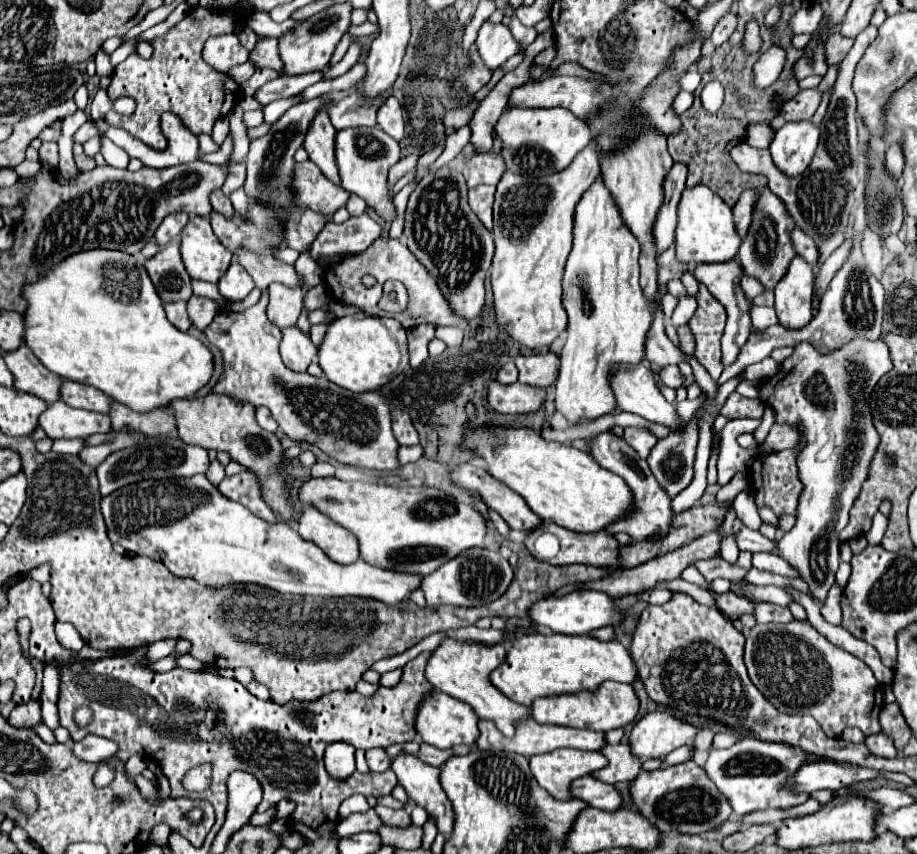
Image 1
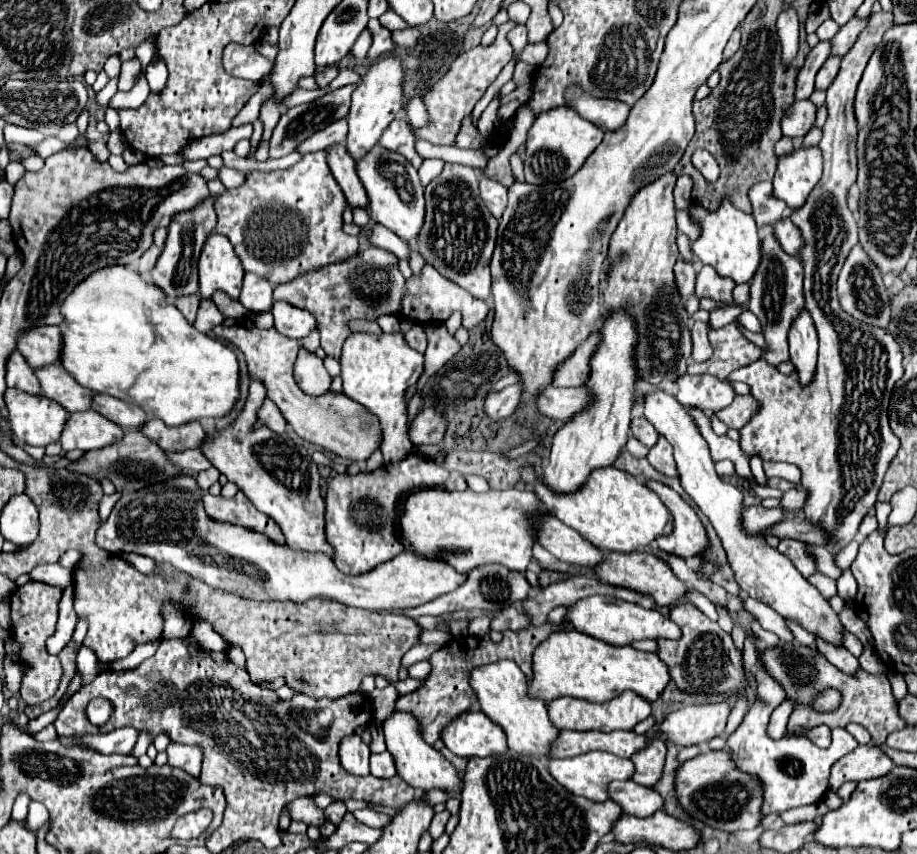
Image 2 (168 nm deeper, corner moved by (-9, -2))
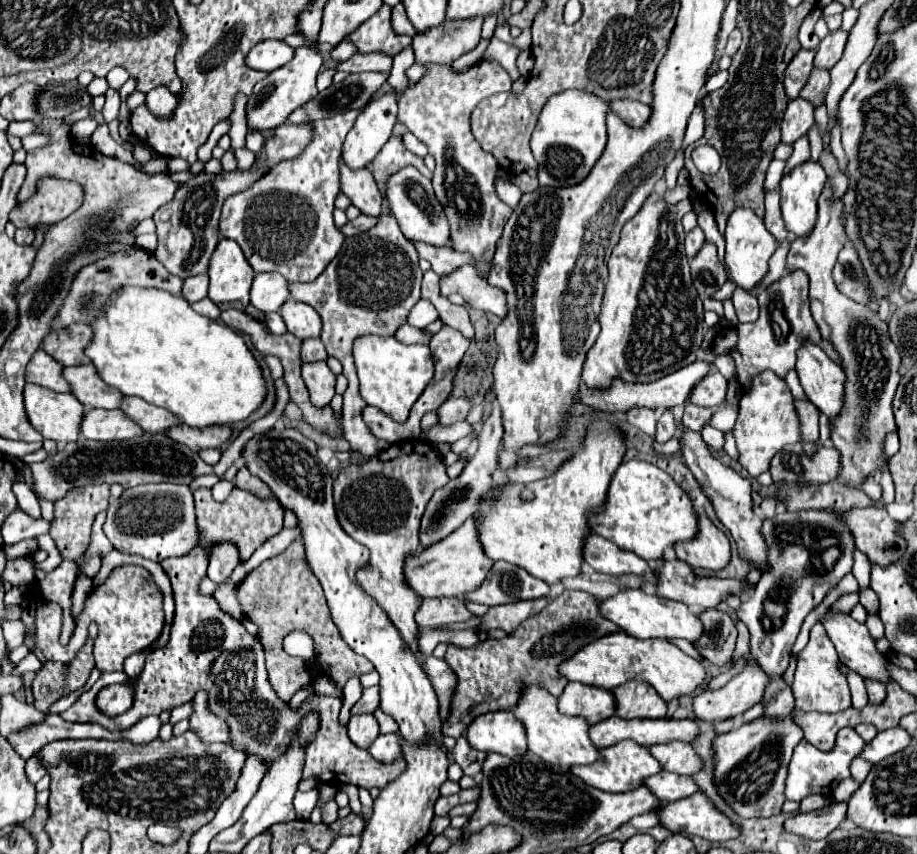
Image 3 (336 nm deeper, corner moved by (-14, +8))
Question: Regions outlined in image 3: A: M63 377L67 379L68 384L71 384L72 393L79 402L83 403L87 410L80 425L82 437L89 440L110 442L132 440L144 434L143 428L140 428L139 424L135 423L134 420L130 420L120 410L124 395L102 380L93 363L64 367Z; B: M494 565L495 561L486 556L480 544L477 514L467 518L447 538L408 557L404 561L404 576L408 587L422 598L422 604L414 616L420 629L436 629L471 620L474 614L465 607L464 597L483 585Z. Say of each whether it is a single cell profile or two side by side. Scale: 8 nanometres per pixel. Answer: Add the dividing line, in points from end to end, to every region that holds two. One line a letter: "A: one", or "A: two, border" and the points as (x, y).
A: two, border (119, 409), (89, 408), (87, 410)
B: two, border (422, 598), (454, 596), (463, 599)

